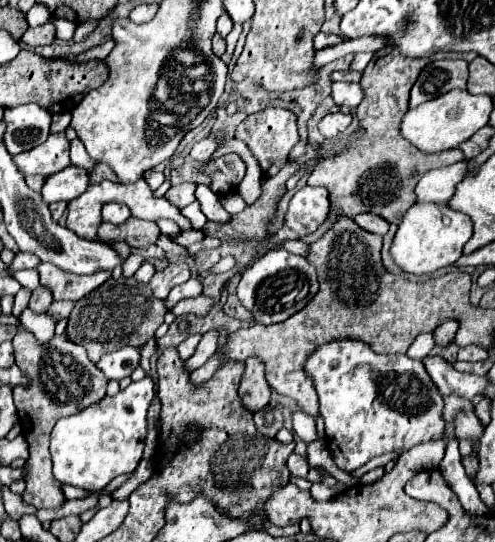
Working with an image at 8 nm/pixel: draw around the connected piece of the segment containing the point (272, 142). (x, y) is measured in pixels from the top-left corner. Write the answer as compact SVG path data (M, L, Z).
M264 108L260 112L254 112L244 122L240 122L240 126L236 128L236 138L248 144L254 158L258 160L262 174L274 176L288 162L290 150L300 142L300 134L298 134L298 126L296 126L296 114L292 114L286 108Z

